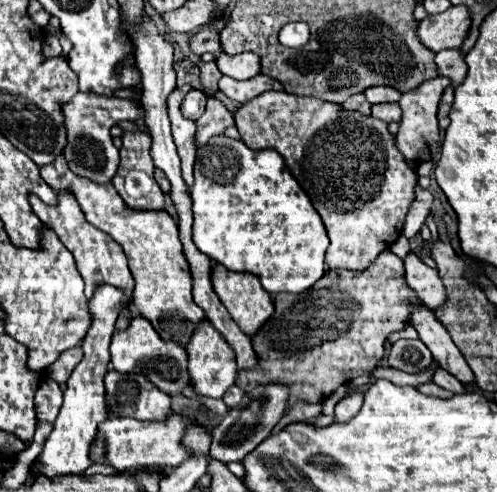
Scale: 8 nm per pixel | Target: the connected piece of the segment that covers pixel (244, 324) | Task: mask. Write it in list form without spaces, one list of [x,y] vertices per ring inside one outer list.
[[[214,262],[212,264],[212,286],[214,286],[214,292],[218,294],[220,302],[226,306],[232,320],[240,326],[240,330],[244,334],[252,336],[252,332],[256,332],[256,328],[260,328],[260,324],[264,324],[264,320],[268,320],[268,316],[272,316],[270,294],[262,288],[262,284],[256,276],[246,274],[246,272],[232,272],[232,270],[224,268],[222,264]]]

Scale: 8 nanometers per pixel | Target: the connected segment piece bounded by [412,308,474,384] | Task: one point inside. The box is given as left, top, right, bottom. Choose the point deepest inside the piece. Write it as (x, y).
(446, 355)

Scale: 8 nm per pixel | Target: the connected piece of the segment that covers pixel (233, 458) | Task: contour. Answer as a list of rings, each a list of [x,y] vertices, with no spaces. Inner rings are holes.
[[[282,382],[262,384],[244,394],[242,402],[228,410],[222,422],[212,430],[212,444],[210,444],[210,458],[220,462],[238,462],[242,460],[252,448],[256,448],[264,438],[270,436],[274,426],[282,420],[284,408],[288,402],[288,386]]]

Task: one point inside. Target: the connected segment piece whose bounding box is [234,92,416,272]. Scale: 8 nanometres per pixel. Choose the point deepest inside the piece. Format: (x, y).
(353, 173)

